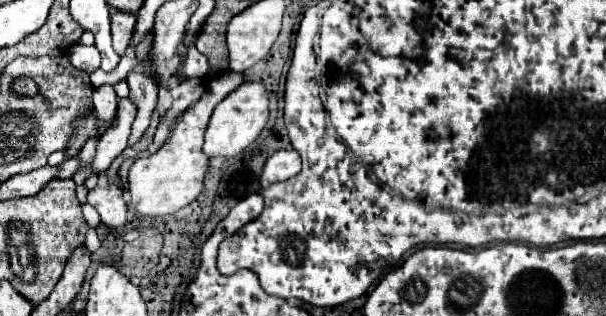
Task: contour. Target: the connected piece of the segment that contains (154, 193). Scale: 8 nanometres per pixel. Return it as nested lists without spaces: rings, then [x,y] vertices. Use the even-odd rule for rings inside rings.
[[[224,71],[224,75],[218,75],[218,79],[212,79],[206,83],[206,91],[202,99],[186,109],[182,119],[176,123],[174,131],[170,133],[170,139],[152,155],[138,157],[130,171],[128,171],[128,191],[132,195],[132,213],[138,215],[170,215],[176,213],[178,209],[186,207],[192,203],[200,191],[202,191],[202,181],[204,173],[208,169],[208,157],[202,153],[202,143],[204,143],[204,131],[208,125],[208,119],[212,115],[212,109],[228,95],[232,93],[238,85],[242,83],[242,75],[234,71]]]

